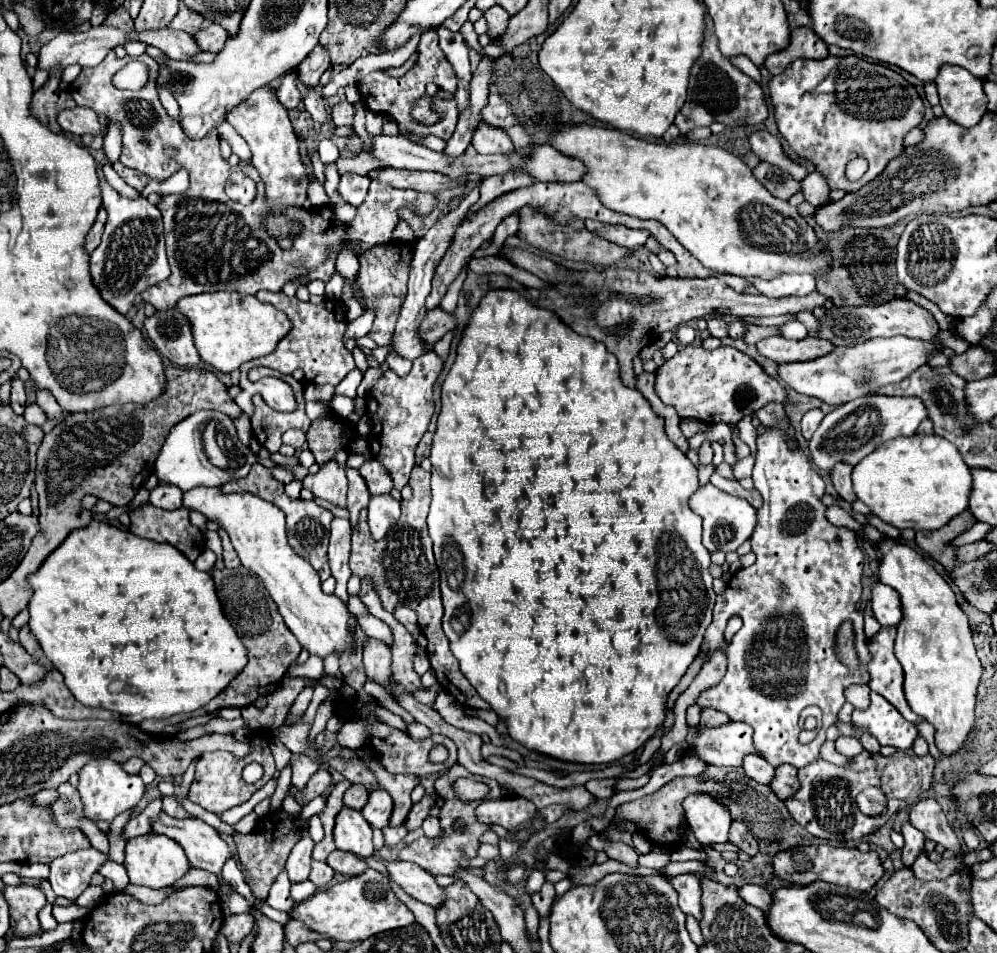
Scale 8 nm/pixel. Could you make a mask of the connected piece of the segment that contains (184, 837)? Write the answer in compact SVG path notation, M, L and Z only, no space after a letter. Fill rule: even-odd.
M161 812L161 816L153 822L153 832L165 834L179 842L191 866L199 866L215 874L221 874L223 862L233 856L219 832L199 818L179 820L167 812Z

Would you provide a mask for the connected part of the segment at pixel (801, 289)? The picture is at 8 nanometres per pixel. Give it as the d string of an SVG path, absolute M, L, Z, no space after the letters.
M781 274L781 276L775 276L773 280L753 278L751 282L763 296L771 296L771 298L805 296L815 290L815 278L809 274Z

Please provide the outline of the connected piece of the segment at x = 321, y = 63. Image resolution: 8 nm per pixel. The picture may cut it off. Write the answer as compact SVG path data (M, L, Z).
M317 44L313 48L313 52L309 52L309 56L305 56L305 60L297 66L301 82L307 86L317 86L321 74L331 66L329 60L329 50L323 48L321 44Z

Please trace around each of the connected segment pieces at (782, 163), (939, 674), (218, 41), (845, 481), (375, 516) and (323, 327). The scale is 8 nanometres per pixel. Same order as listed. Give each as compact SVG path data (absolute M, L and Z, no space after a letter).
M757 130L757 132L753 132L753 134L749 136L749 144L751 144L751 150L753 150L763 162L781 168L783 172L787 172L789 176L793 176L793 180L799 182L799 180L803 180L803 178L807 176L807 170L805 170L801 164L791 162L791 160L785 156L785 152L783 152L779 140L777 140L773 134L769 134L767 130Z
M885 534L877 542L877 550L881 554L879 582L871 584L871 610L881 626L899 624L897 638L895 638L895 654L905 672L905 684L903 684L905 698L915 714L923 716L925 720L929 720L935 726L937 748L943 754L953 754L963 746L967 734L975 726L975 714L973 714L975 690L977 690L977 684L981 678L981 662L979 662L979 658L975 654L975 646L971 642L971 628L969 628L967 616L961 610L961 606L957 604L955 592L951 590L951 586L917 550L913 550L911 546L895 540L895 538L889 538Z
M213 22L195 34L195 40L201 46L201 50L209 50L209 52L219 52L225 46L227 38L229 38L229 32L225 32L225 28Z
M835 464L833 472L829 472L829 476L831 476L831 482L833 482L837 494L841 498L845 498L847 502L853 502L855 492L851 488L851 468L849 468L849 464Z
M389 494L371 496L369 500L369 528L373 540L383 540L389 528L399 520L399 502Z
M257 292L255 298L275 306L281 312L285 312L289 316L293 328L289 330L289 334L277 344L277 348L269 356L245 362L239 368L241 370L241 382L239 384L243 388L243 394L239 394L235 398L235 402L241 406L241 410L249 418L253 416L253 404L247 404L247 398L245 398L247 396L245 392L247 392L247 372L249 372L249 368L269 366L269 368L279 370L281 374L291 374L293 370L301 368L309 382L313 382L313 384L331 384L331 386L337 386L347 376L347 372L355 368L351 352L341 342L347 322L344 309L339 302L325 300L323 304L315 306L311 302L299 302L296 297L285 296L283 292Z

